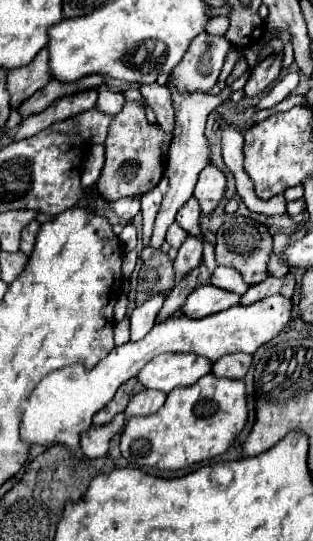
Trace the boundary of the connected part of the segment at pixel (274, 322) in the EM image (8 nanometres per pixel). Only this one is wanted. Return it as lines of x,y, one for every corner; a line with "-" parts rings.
274,294
264,300
258,300
250,306
234,306
216,316
208,318
176,318
170,316
166,322
156,324
148,336
140,342
126,342
116,346
100,364
96,364
90,372
84,372
82,364
74,364
62,368
54,374
48,374
28,398
22,414
22,430
20,436
28,444
50,444
60,442
68,446
68,452
76,462
86,462
86,456
80,450
80,436
92,426
92,416
104,408
116,390
130,378
134,378
154,356
164,352
196,352
200,356
216,362
218,358
234,352
254,354
260,346
286,332
292,322
292,300

